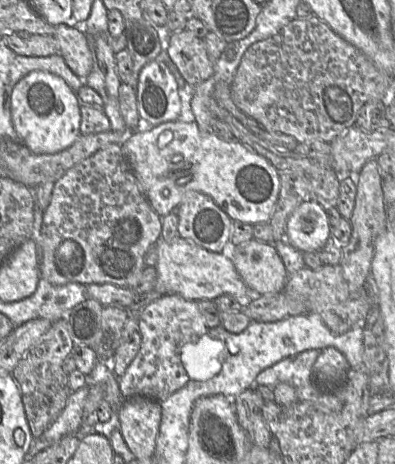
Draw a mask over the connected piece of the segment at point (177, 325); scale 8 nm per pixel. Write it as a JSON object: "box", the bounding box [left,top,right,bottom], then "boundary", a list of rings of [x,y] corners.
{"box":[118,294,208,402],"boundary":[[[168,294],[148,303],[139,314],[140,349],[124,375],[118,378],[123,398],[142,396],[162,402],[183,388],[190,378],[182,364],[182,348],[187,343],[198,342],[208,330],[198,301]]]}

